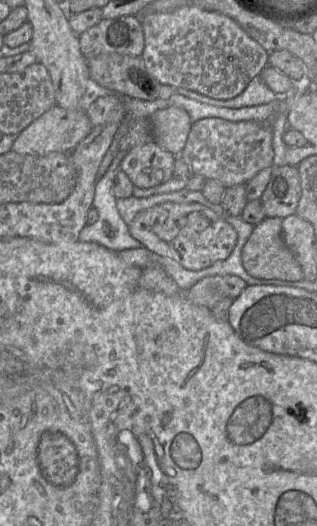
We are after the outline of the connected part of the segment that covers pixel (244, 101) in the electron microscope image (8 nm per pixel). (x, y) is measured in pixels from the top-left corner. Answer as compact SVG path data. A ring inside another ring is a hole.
M260 75L254 77L241 94L228 100L213 99L183 88L176 88L176 93L208 105L232 109L265 105L279 99L279 96L262 81Z

